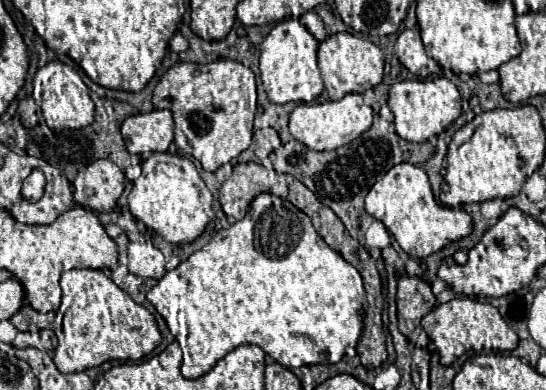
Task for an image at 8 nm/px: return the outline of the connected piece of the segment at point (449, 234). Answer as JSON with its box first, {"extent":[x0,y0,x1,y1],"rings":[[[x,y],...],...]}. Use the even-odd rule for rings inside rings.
{"extent":[366,163,474,259],"rings":[[[412,163],[394,165],[382,179],[372,185],[366,195],[366,211],[374,219],[380,219],[390,235],[398,241],[398,245],[414,259],[426,259],[448,243],[468,237],[474,231],[472,217],[466,211],[440,205],[434,199],[426,173]]]}

